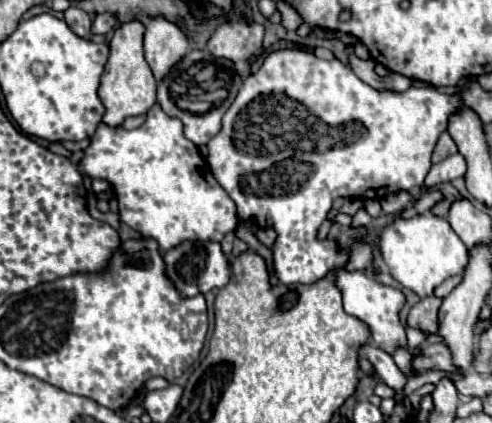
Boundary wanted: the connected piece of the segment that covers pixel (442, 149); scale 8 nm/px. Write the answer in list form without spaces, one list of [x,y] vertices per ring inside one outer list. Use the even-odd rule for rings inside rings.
[[[445,131],[445,133],[441,133],[441,137],[439,137],[437,145],[435,145],[435,151],[433,151],[431,161],[433,161],[433,163],[439,163],[439,161],[443,161],[445,157],[449,157],[449,155],[453,155],[453,153],[457,153],[457,145],[455,145],[455,141],[451,139],[451,135]]]

